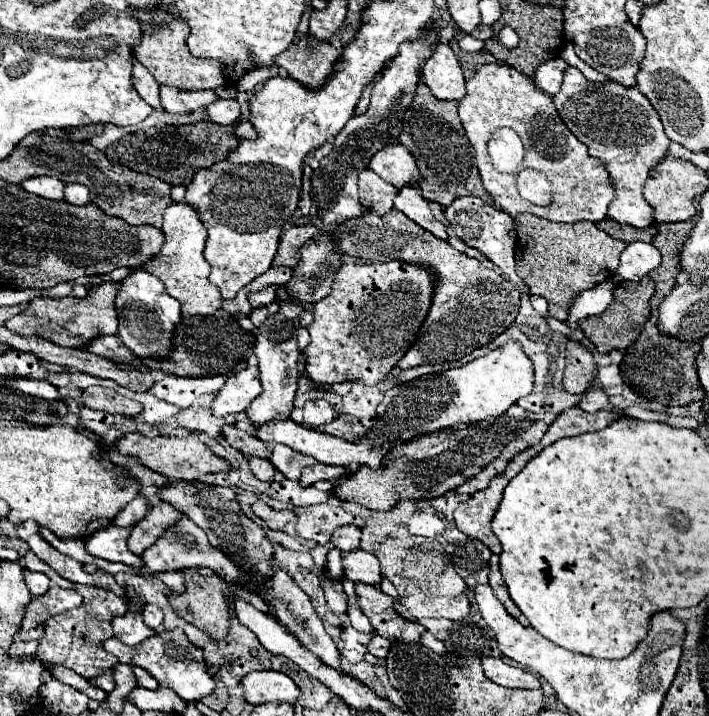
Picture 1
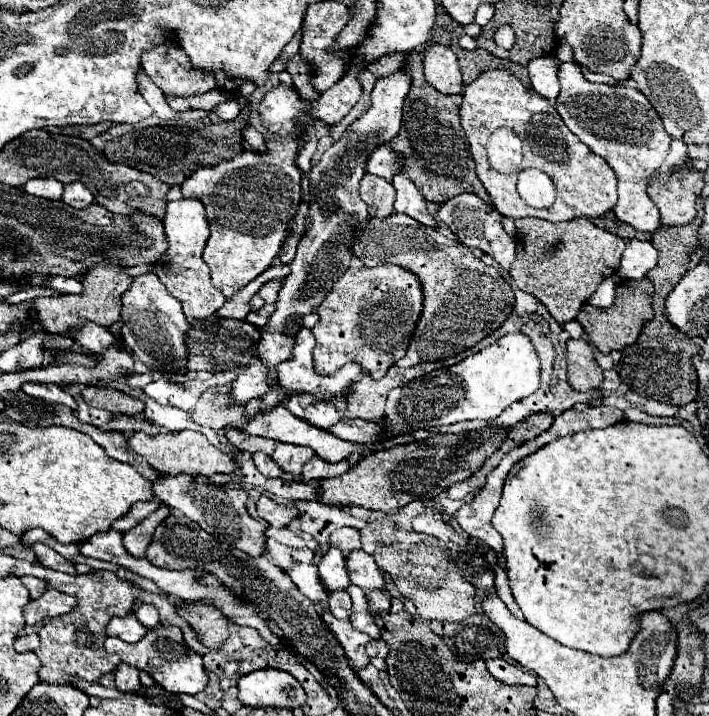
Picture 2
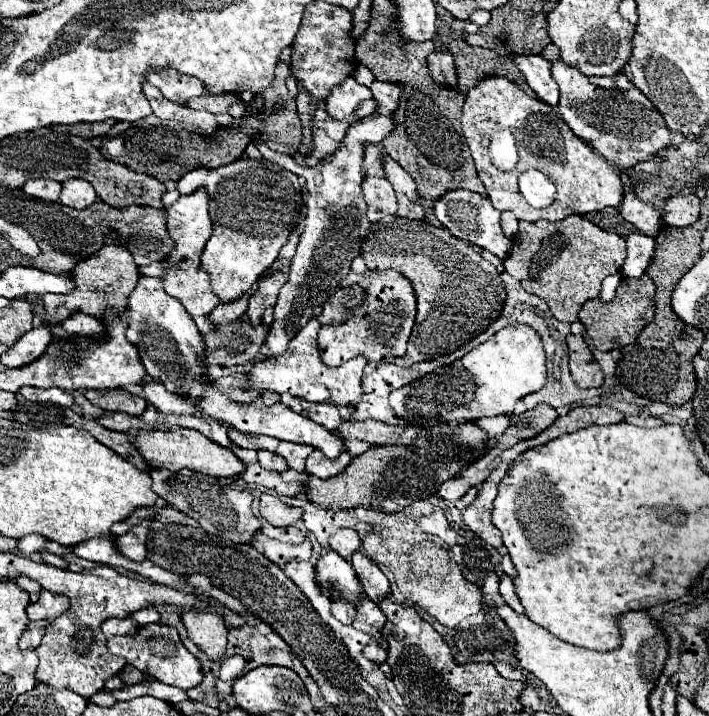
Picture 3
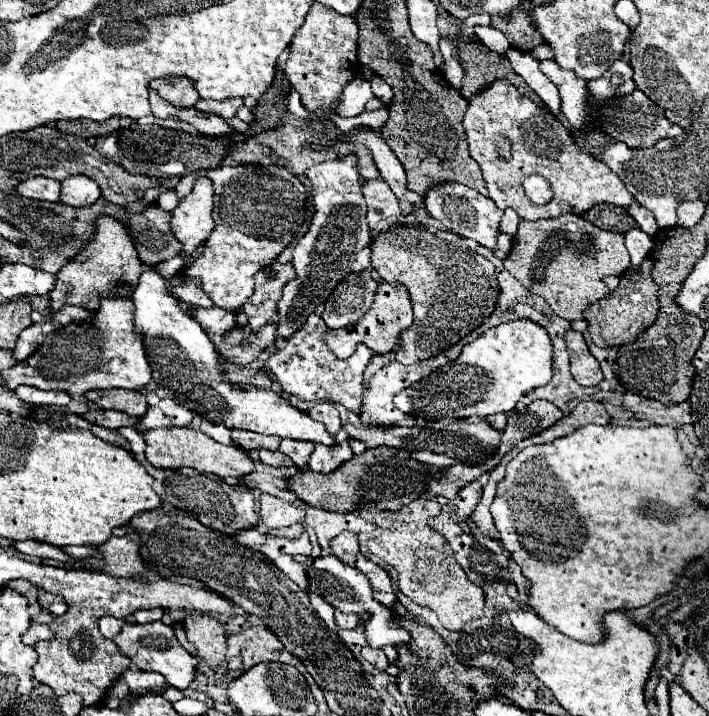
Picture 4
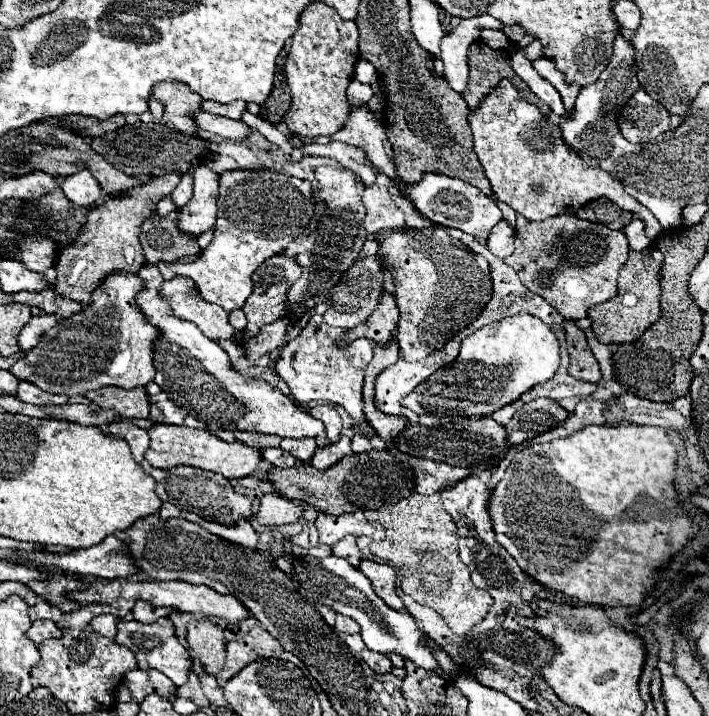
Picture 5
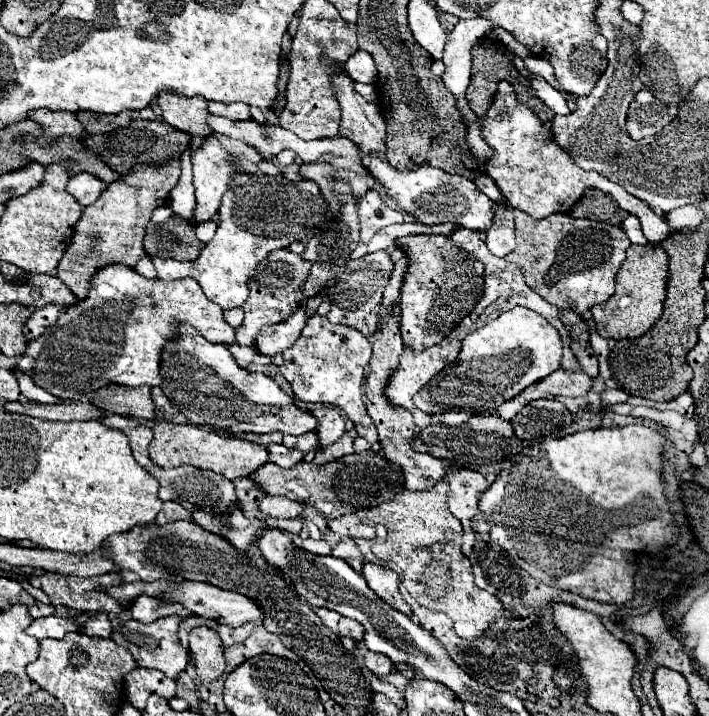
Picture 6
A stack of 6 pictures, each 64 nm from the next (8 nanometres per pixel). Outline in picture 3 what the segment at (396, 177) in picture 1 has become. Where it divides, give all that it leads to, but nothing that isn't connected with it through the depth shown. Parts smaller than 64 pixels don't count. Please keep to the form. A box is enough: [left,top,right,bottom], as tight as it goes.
[364,146,384,176]

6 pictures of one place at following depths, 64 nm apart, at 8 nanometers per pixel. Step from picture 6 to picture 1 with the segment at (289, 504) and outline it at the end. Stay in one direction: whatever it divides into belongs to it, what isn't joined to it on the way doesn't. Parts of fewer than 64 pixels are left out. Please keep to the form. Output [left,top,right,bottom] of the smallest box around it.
[252,500,296,530]

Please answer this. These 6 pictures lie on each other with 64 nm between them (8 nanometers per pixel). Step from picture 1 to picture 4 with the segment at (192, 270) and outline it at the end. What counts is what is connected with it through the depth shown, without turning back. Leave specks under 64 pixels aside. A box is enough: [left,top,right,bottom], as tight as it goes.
[170,176,214,308]

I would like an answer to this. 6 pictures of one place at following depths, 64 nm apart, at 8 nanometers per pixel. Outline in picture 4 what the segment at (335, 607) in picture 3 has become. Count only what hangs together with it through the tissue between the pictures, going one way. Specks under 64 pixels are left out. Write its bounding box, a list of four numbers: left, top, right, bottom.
[336,612,358,630]

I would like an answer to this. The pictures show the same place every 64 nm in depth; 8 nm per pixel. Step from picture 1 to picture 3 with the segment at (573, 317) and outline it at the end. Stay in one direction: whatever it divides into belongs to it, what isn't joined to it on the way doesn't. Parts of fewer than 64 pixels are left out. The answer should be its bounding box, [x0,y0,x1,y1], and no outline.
[600,274,622,300]

